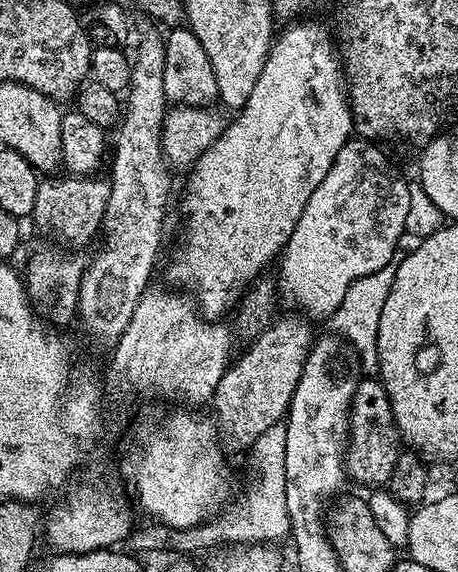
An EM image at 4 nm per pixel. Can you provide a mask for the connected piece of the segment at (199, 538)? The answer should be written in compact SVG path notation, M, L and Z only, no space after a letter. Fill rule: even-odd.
M280 423L269 427L265 435L255 440L250 446L251 465L255 468L255 478L251 486L243 493L240 505L228 504L218 515L206 520L202 525L188 529L170 529L168 525L156 524L155 529L133 531L127 536L125 545L128 550L135 549L168 549L171 555L195 555L202 549L211 549L214 545L224 543L237 545L266 545L279 543L291 532L289 507L285 507L285 431L286 424Z

